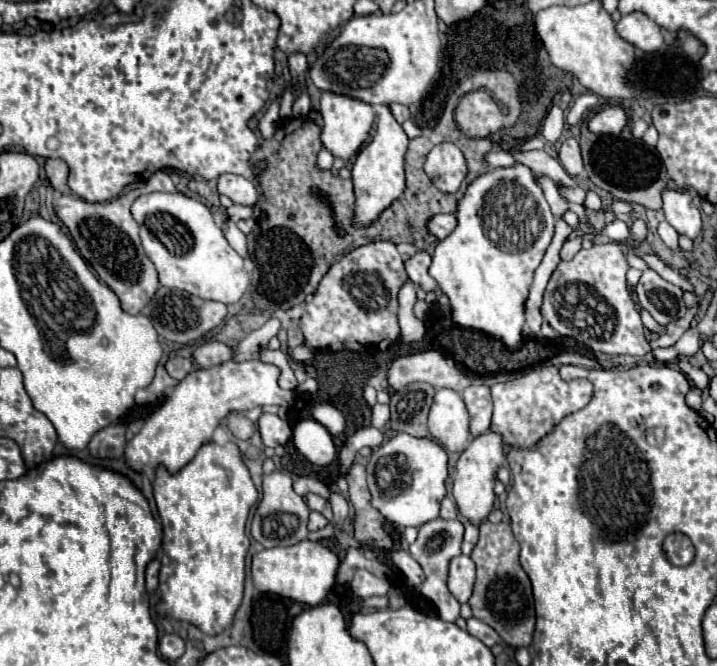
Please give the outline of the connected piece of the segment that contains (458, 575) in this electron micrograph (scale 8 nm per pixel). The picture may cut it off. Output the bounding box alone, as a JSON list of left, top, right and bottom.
[447,555,475,603]

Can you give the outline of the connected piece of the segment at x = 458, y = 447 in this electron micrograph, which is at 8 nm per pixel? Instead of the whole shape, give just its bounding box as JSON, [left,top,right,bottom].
[429,389,471,451]

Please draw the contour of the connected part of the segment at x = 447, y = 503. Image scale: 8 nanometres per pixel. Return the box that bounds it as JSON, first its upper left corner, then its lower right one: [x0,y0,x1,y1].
[441,497,457,519]

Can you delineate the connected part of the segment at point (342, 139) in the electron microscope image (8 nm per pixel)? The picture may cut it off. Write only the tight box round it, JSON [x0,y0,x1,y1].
[321,91,375,159]

